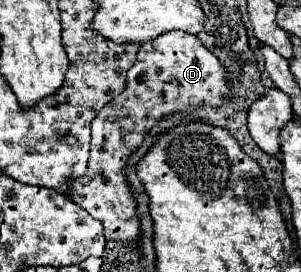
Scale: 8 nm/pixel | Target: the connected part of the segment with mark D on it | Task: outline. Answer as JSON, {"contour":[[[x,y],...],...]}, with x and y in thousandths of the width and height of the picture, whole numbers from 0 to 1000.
{"contour":[[[565,114],[545,121],[538,136],[518,136],[512,151],[492,151],[465,173],[458,217],[425,261],[425,298],[419,327],[405,349],[379,357],[306,445],[306,526],[299,526],[299,592],[292,592],[292,629],[259,651],[226,665],[226,717],[239,739],[252,739],[266,761],[279,761],[306,798],[332,805],[346,827],[346,871],[379,893],[432,901],[452,908],[472,879],[472,842],[465,842],[465,798],[452,783],[452,724],[439,688],[419,665],[419,599],[432,570],[478,526],[485,489],[512,467],[512,445],[532,445],[558,423],[578,415],[618,415],[631,401],[658,401],[671,386],[698,393],[731,393],[738,379],[764,371],[777,357],[771,327],[757,320],[751,290],[751,254],[731,232],[718,202],[704,202],[651,129],[611,121],[611,114]]]}

